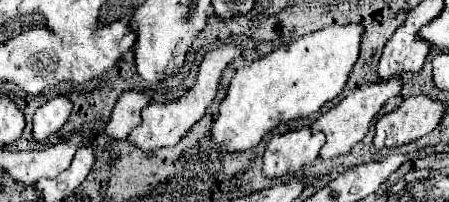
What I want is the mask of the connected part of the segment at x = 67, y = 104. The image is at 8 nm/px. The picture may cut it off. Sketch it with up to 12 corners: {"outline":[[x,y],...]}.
{"outline":[[56,96],[34,112],[34,140],[56,134],[72,102]]}

